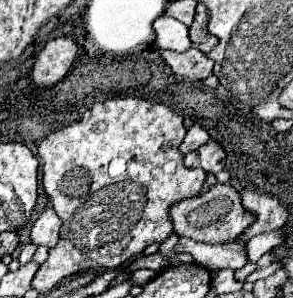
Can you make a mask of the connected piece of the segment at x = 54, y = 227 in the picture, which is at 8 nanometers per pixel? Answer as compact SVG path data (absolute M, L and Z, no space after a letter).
M46 208L38 220L34 222L34 228L32 228L32 244L36 246L46 246L46 248L54 248L56 242L59 240L60 228L62 224L60 218L56 215L52 208Z

